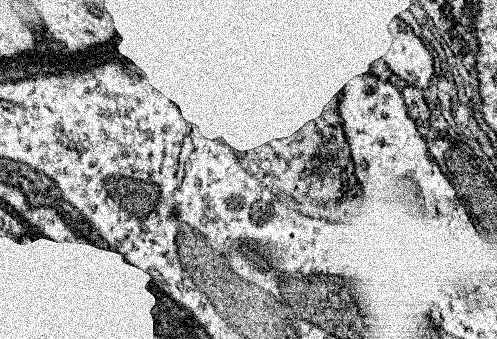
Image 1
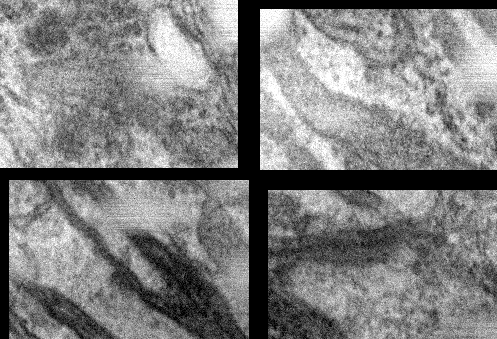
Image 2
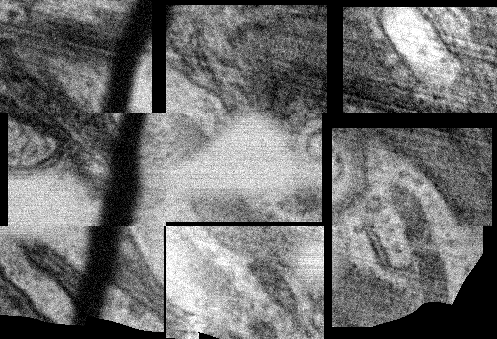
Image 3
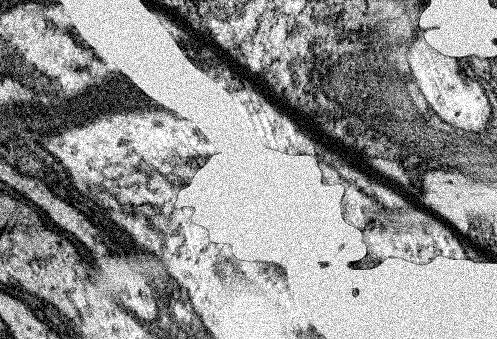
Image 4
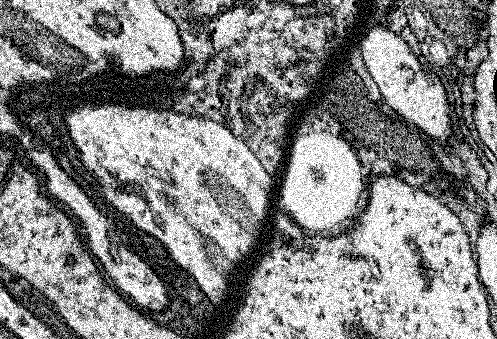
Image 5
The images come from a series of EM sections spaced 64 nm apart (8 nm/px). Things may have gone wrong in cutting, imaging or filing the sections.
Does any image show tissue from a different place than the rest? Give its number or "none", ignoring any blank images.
none

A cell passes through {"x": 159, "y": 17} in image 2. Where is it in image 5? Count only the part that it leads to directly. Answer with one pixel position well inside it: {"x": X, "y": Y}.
{"x": 408, "y": 89}

